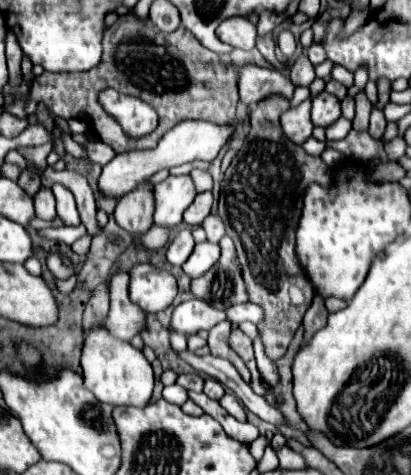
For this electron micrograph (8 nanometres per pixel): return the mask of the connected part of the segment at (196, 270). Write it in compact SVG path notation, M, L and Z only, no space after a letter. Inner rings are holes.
M200 242L196 244L194 252L190 254L190 258L182 264L184 272L190 276L190 278L198 278L202 276L206 270L210 270L220 258L220 246L218 244L212 244L212 242Z

